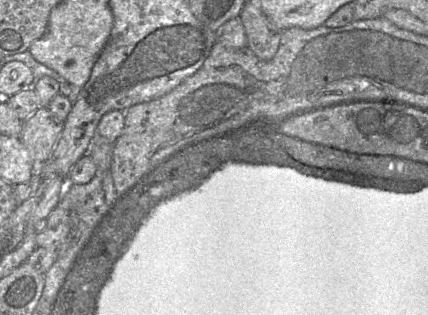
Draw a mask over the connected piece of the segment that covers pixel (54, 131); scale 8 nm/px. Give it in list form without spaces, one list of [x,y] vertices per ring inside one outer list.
[[[42,106],[23,121],[20,138],[37,164],[49,159],[63,126],[62,120]]]

